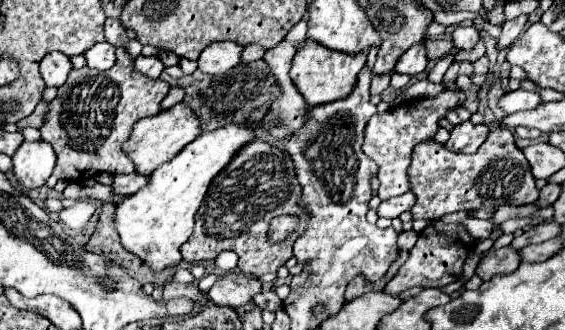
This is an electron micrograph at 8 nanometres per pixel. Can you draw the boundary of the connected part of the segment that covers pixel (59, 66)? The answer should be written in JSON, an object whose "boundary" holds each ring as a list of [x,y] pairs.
{"boundary":[[[52,52],[48,54],[42,64],[40,64],[40,72],[42,72],[42,78],[46,82],[46,86],[56,86],[60,88],[66,78],[68,78],[68,72],[72,70],[72,62],[68,56],[60,54],[60,52]]]}

